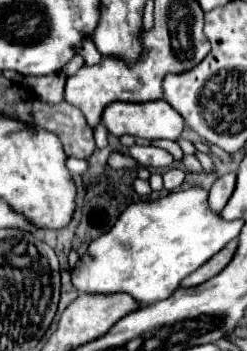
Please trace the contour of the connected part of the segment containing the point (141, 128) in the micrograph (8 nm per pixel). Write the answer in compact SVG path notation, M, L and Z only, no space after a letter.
M151 100L141 104L113 102L103 112L103 124L113 136L131 134L147 140L177 140L185 130L183 116L179 116L179 112L165 100Z

